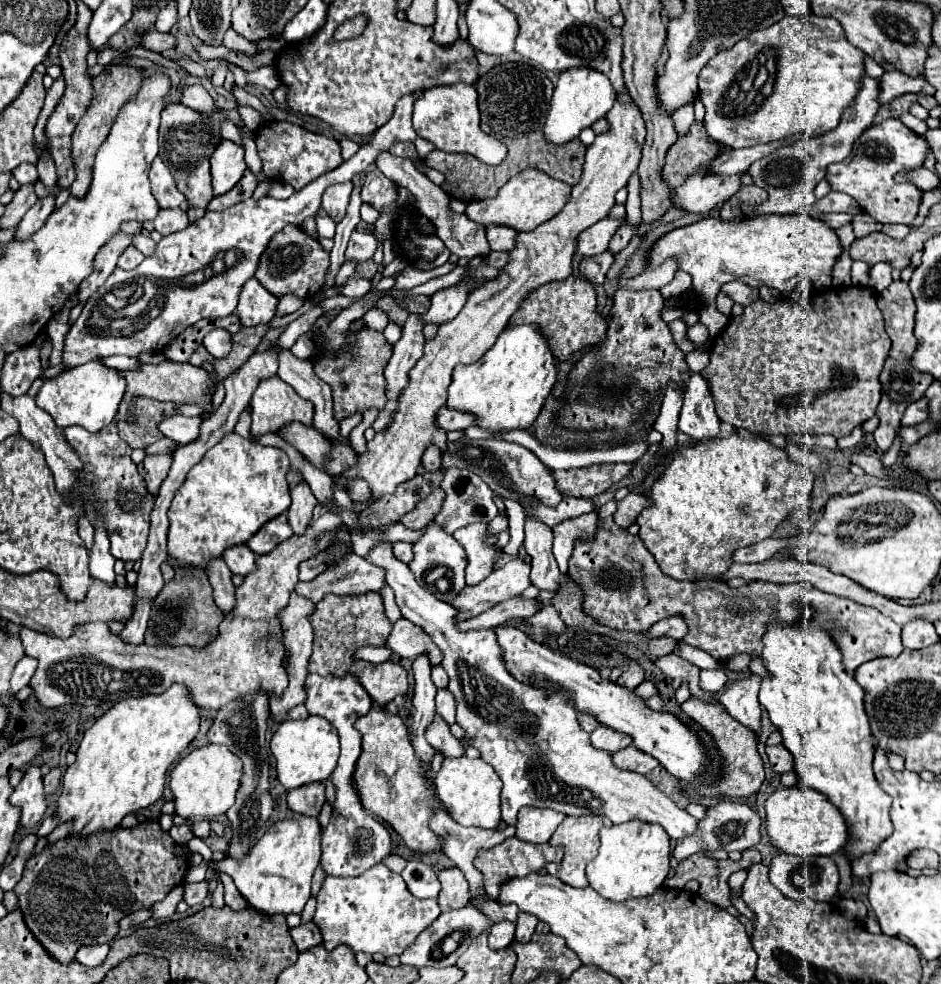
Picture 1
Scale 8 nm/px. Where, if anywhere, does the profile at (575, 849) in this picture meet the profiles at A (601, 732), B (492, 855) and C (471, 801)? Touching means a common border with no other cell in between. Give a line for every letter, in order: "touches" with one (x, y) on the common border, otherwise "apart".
A: apart
B: touches (562, 856)
C: apart

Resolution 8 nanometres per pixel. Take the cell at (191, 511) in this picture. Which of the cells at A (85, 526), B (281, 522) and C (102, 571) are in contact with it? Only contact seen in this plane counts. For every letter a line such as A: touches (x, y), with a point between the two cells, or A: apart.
A: apart
B: touches (263, 525)
C: apart

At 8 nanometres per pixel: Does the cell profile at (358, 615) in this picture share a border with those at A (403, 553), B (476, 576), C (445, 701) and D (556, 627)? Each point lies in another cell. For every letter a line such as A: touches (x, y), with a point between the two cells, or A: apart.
A: apart
B: apart
C: apart
D: apart

